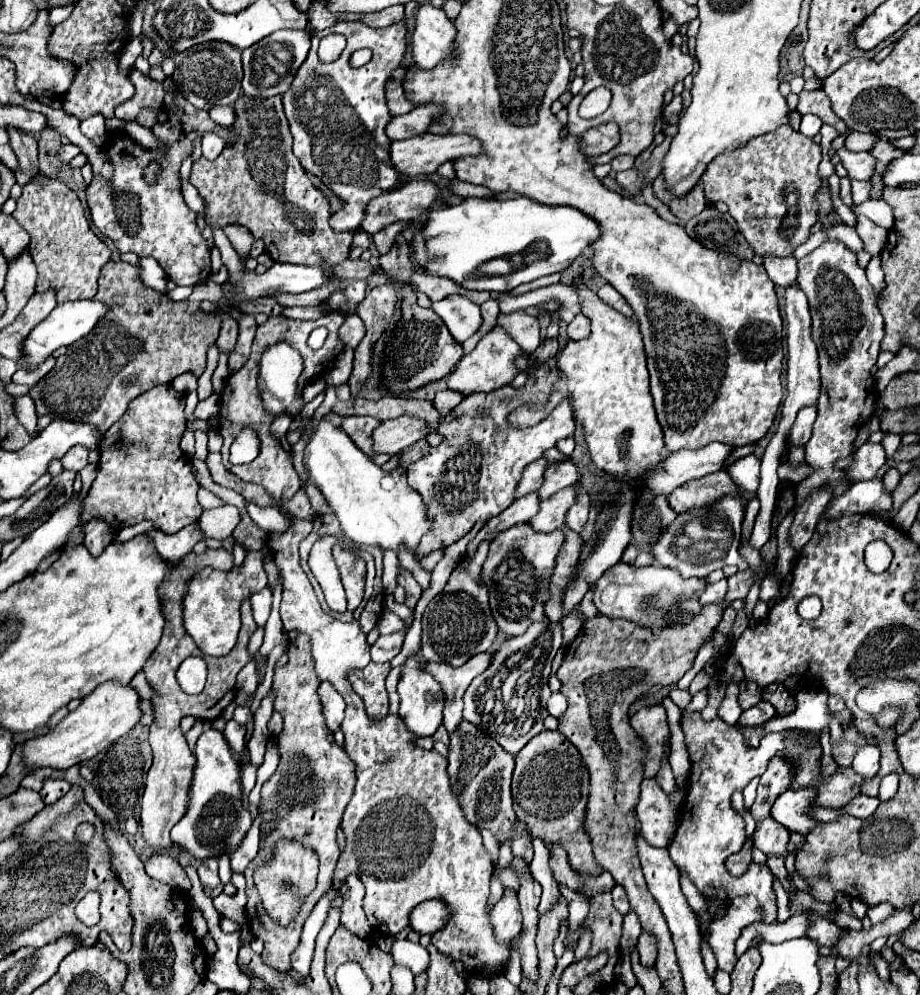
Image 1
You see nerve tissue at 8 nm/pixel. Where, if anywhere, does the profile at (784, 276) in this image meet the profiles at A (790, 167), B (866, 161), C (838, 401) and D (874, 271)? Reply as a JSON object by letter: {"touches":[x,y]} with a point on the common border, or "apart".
{"A":{"touches":[778,256]},"B":"apart","C":{"touches":[798,272]},"D":"apart"}

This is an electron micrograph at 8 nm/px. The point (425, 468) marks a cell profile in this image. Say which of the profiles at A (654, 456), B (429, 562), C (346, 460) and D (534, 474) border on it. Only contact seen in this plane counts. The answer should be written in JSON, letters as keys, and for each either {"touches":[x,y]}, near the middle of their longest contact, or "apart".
{"A":{"touches":[543,405]},"B":{"touches":[431,552]},"C":{"touches":[425,503]},"D":{"touches":[522,474]}}

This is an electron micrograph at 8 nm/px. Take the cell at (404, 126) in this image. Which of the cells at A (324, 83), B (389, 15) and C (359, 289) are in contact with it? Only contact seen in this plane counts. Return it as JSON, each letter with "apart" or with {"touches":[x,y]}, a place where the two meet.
{"A":{"touches":[385,130]},"B":"apart","C":"apart"}

